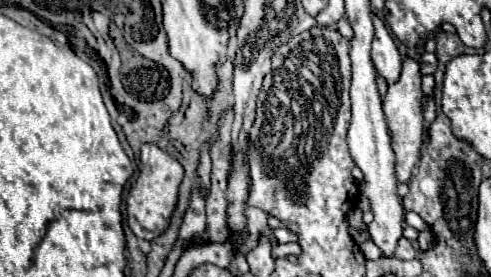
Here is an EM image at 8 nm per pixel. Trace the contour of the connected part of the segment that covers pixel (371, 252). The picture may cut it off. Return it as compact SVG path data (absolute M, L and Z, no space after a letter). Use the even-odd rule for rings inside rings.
M371 241L364 242L360 249L366 260L377 260L383 257L382 251Z

